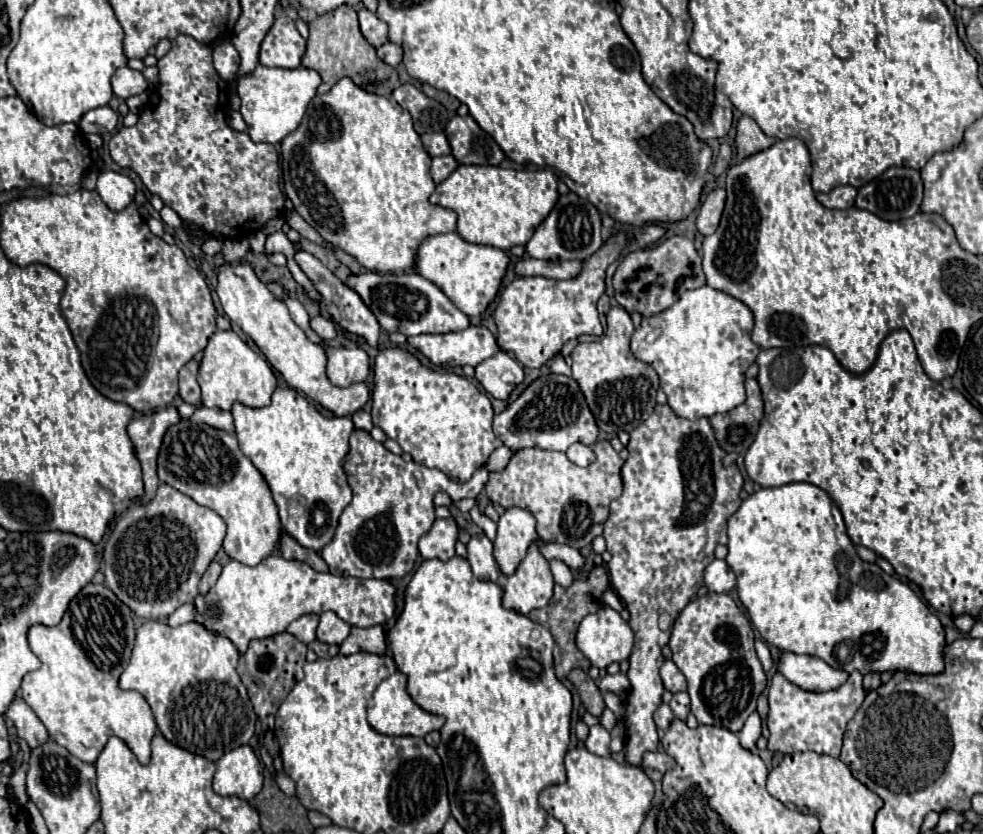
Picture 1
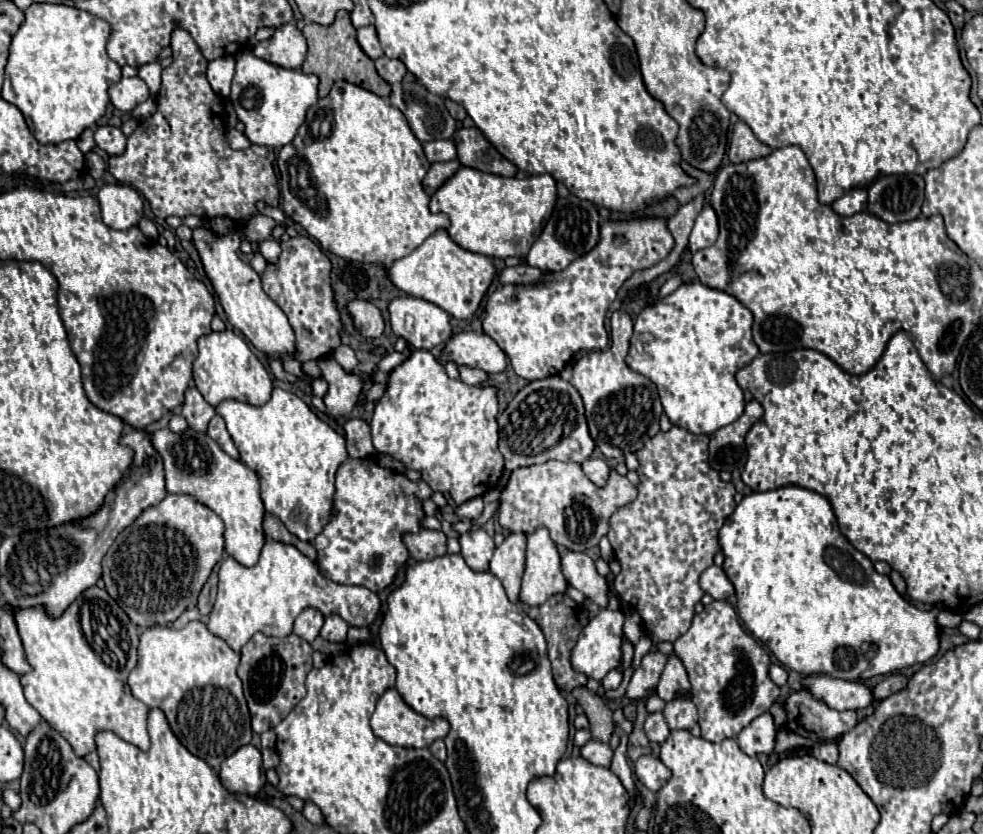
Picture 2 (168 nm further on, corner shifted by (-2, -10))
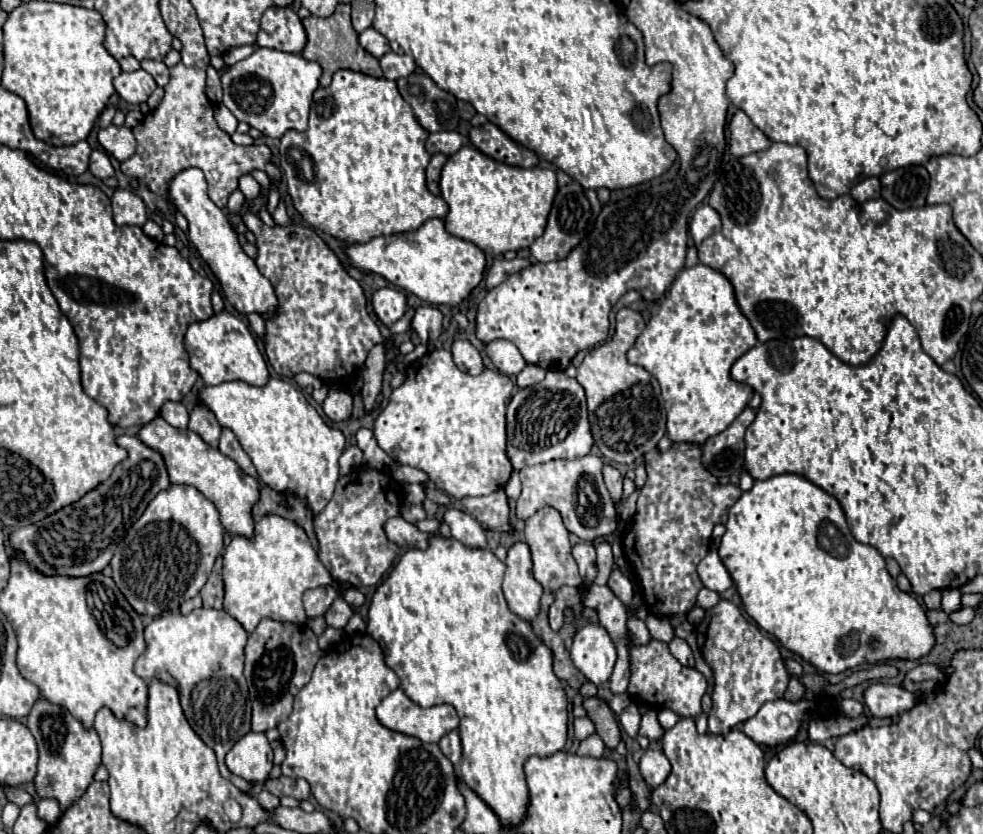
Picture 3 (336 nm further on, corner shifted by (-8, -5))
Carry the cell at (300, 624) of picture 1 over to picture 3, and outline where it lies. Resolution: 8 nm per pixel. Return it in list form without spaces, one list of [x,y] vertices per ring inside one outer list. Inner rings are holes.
[[[334,585],[328,587],[316,587],[312,591],[304,593],[304,609],[308,617],[324,615],[326,609],[332,605],[332,601],[338,597],[338,591]]]

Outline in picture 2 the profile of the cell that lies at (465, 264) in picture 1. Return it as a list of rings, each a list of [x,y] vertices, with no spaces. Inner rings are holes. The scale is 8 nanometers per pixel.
[[[440,230],[434,236],[426,238],[424,244],[418,246],[412,254],[396,260],[386,270],[396,288],[404,290],[410,296],[434,302],[436,306],[444,308],[450,316],[460,320],[470,320],[474,316],[496,276],[496,266],[490,258],[460,248],[448,236],[446,230]]]

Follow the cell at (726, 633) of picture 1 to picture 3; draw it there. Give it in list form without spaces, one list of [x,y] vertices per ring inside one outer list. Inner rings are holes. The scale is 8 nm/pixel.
[[[722,599],[718,605],[708,609],[704,619],[696,625],[696,641],[698,641],[700,655],[712,667],[714,679],[716,679],[716,687],[712,693],[714,705],[712,705],[712,711],[708,715],[710,733],[716,733],[716,735],[728,733],[736,725],[740,725],[740,723],[748,721],[752,715],[756,715],[764,703],[780,699],[784,695],[784,691],[788,687],[788,671],[786,671],[786,665],[780,657],[778,645],[766,633],[762,633],[762,629],[758,629],[754,623],[746,621],[742,611],[734,603]]]

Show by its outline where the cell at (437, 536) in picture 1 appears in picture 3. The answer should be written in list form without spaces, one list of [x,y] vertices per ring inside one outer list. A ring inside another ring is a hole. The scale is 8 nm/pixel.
[[[392,517],[384,523],[384,533],[388,537],[388,541],[392,541],[394,545],[398,547],[406,547],[406,545],[412,545],[412,547],[428,547],[428,539],[432,535],[428,533],[422,533],[418,531],[412,523],[404,521],[402,517]]]

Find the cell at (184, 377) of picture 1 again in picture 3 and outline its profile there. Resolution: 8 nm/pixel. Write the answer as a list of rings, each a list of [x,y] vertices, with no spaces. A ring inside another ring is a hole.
[[[196,405],[194,411],[190,413],[190,423],[188,429],[198,433],[210,447],[218,447],[218,439],[220,439],[220,431],[222,427],[218,425],[216,417],[204,407],[204,405]]]

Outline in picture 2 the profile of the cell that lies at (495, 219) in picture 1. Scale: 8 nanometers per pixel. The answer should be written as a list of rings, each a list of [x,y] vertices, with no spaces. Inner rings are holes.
[[[460,166],[460,170],[431,196],[429,208],[432,213],[448,214],[448,234],[464,250],[484,254],[488,258],[524,258],[542,228],[546,226],[554,204],[556,182],[550,174],[504,178]]]

